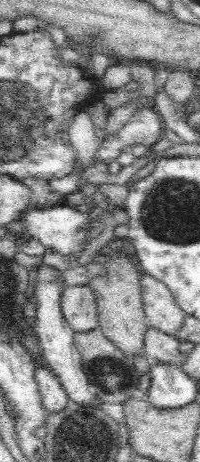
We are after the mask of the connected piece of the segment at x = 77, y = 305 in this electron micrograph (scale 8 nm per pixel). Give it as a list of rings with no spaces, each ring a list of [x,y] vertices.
[[[89,285],[66,286],[62,292],[61,306],[64,319],[75,332],[99,327],[97,299]]]

